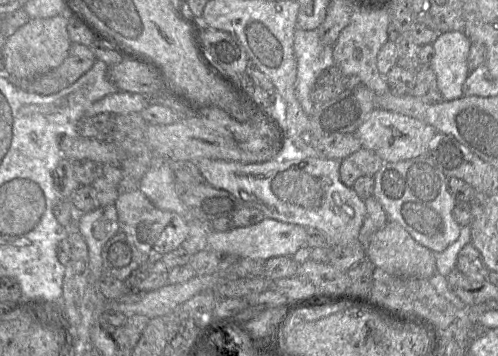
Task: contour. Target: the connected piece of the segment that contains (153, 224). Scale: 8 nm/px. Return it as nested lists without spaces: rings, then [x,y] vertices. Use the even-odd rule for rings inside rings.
[[[140,191],[121,192],[114,203],[119,230],[148,258],[161,257],[182,245],[189,233],[188,221],[177,213],[161,210]]]

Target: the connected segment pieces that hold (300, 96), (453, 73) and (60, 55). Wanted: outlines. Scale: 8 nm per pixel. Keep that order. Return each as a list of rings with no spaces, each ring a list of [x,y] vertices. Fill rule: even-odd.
[[[296,29],[294,52],[297,60],[295,95],[310,117],[314,106],[311,91],[316,79],[323,70],[334,66],[333,46],[324,45],[320,41],[317,29]]]
[[[464,31],[441,32],[432,43],[434,56],[430,67],[446,101],[463,96],[463,85],[469,75],[467,59],[471,43]]]
[[[66,13],[50,18],[35,18],[30,19],[12,35],[7,36],[1,50],[5,75],[9,78],[35,77],[61,65],[71,46],[67,25],[68,15]]]

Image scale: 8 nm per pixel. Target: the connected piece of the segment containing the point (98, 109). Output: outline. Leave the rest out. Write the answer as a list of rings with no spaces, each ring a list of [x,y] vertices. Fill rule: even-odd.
[[[117,91],[94,102],[84,117],[92,118],[99,113],[114,115],[140,113],[149,105],[148,97],[138,93]]]

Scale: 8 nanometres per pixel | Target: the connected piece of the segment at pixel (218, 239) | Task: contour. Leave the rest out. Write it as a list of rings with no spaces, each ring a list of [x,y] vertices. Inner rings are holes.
[[[271,218],[247,226],[236,227],[228,232],[211,231],[207,238],[207,248],[234,254],[240,259],[251,258],[266,261],[273,257],[292,257],[301,247],[306,246],[307,228]]]

